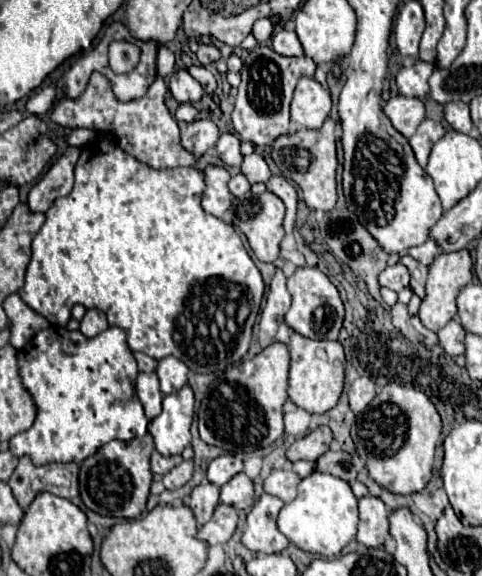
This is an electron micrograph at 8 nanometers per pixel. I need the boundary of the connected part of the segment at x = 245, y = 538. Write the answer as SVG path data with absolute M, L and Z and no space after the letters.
M262 495L252 511L248 513L248 523L242 535L242 543L254 553L282 553L290 541L278 531L276 517L284 503L278 497Z

